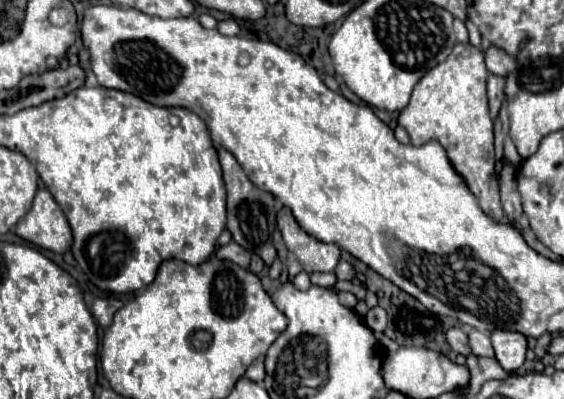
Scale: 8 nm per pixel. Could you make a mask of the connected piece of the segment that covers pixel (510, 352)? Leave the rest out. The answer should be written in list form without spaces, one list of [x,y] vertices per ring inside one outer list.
[[[493,331],[491,343],[495,347],[495,359],[505,371],[517,371],[525,363],[527,337],[513,331]]]

